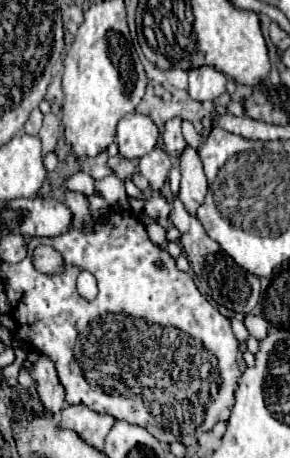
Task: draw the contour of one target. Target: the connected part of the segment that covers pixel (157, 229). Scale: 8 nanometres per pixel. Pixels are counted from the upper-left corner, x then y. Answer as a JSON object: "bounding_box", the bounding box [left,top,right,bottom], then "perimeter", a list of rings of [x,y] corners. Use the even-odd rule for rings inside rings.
{"bounding_box":[148,221,166,245],"perimeter":[[[156,221],[156,223],[150,223],[148,227],[148,235],[150,239],[156,243],[156,245],[162,245],[162,241],[166,241],[166,229]]]}

